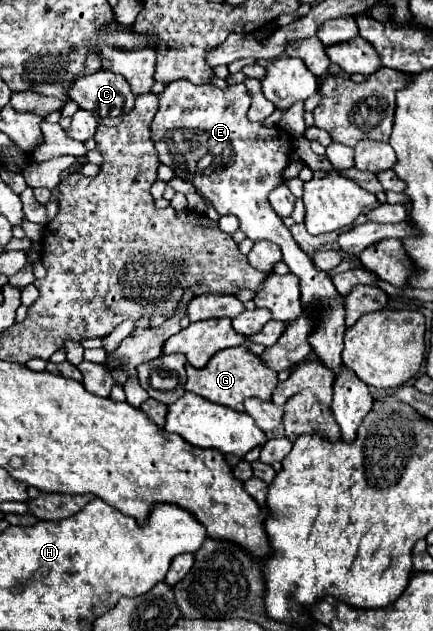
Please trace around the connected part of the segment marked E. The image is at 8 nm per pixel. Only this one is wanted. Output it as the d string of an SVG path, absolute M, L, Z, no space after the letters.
M176 80L158 94L160 108L152 122L152 142L158 150L160 162L170 166L178 178L192 182L206 200L218 210L220 216L234 214L240 220L240 230L252 240L270 240L280 246L282 262L292 274L300 278L300 292L304 306L324 306L324 318L310 346L320 362L334 372L342 370L342 342L344 342L344 304L326 272L312 266L312 258L300 250L282 218L272 210L268 192L282 184L282 170L292 152L292 136L280 126L264 128L260 122L246 118L250 96L244 84L232 84L226 90L216 86L194 86L192 82Z

